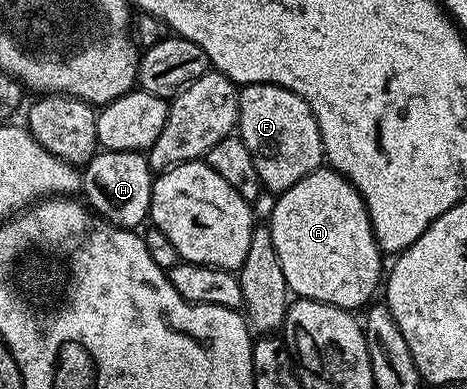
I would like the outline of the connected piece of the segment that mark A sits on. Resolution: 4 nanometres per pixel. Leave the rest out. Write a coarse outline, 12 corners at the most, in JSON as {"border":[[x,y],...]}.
{"border":[[319,168],[268,225],[291,295],[351,312],[383,281],[358,189]]}

